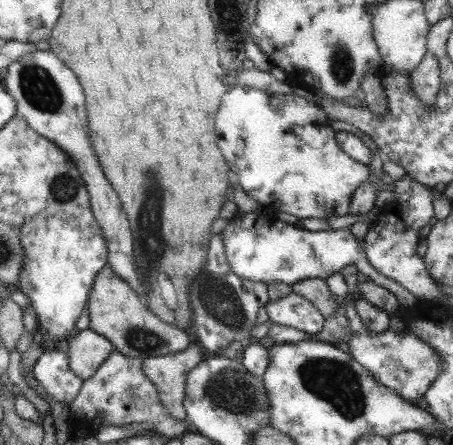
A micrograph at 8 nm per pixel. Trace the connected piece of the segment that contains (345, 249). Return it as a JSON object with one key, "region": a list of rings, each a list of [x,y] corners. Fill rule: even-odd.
{"region":[[[240,210],[222,231],[225,255],[232,271],[242,279],[260,281],[260,283],[286,283],[293,285],[306,279],[327,279],[341,272],[346,265],[356,265],[358,271],[371,278],[376,285],[385,287],[399,300],[403,309],[417,307],[420,299],[385,275],[382,275],[369,262],[359,239],[349,228],[339,230],[310,231],[299,229],[284,221],[271,223],[261,213],[241,213]],[[258,218],[258,227],[256,221]]]}

